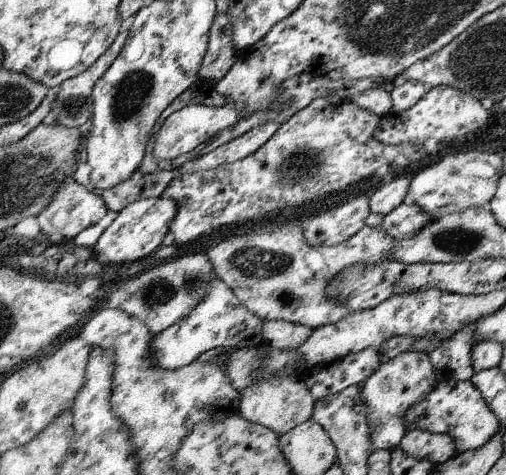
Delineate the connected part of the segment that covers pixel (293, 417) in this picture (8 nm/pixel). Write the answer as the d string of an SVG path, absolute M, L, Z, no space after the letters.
M304 376L264 379L239 394L241 395L239 414L251 422L266 426L279 437L311 419L315 410L316 400L305 384Z

